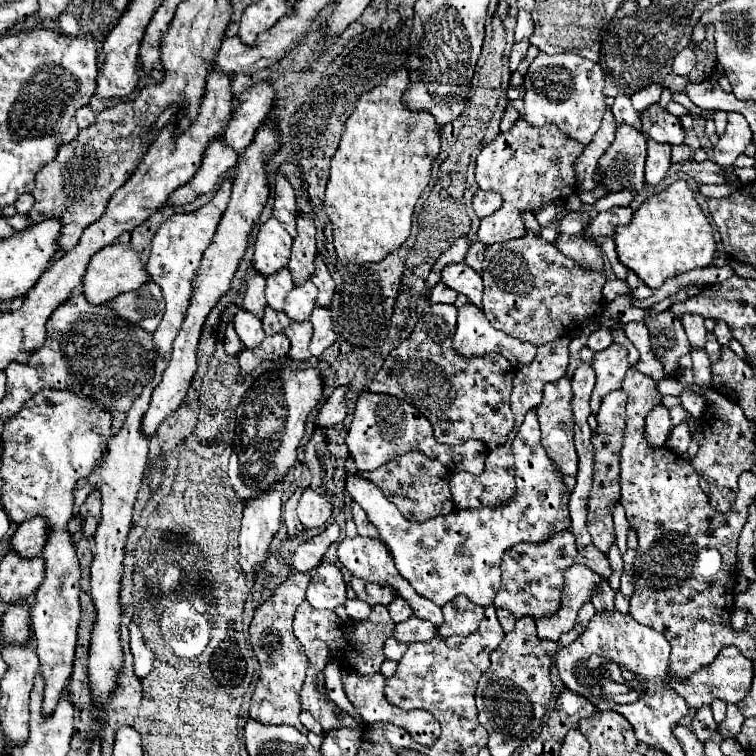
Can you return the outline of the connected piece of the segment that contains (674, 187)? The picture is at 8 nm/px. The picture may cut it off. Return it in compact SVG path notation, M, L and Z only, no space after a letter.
M686 180L670 184L660 194L642 202L634 212L632 222L616 228L614 244L618 260L652 290L660 288L664 280L694 268L704 268L716 258L712 226L694 200L694 192L688 188Z

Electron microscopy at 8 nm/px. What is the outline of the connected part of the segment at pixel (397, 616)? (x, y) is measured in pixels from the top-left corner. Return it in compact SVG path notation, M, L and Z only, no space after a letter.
M402 598L394 600L394 602L388 606L388 610L390 610L390 616L392 616L392 620L394 620L396 624L398 624L398 622L404 622L404 620L408 620L408 618L412 616L410 604L406 604L406 600L402 600Z

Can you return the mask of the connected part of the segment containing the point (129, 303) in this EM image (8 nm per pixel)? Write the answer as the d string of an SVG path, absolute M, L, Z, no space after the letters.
M148 282L138 290L120 294L118 298L114 298L112 306L118 316L138 324L148 332L154 332L164 316L162 290L154 282Z

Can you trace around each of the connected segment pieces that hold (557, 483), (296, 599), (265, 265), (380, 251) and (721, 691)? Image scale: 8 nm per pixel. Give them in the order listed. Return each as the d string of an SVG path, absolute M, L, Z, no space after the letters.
M536 408L526 412L522 426L518 428L514 440L512 440L512 452L516 458L516 494L510 500L510 504L496 506L496 508L480 508L480 510L462 510L456 514L446 514L438 518L430 518L422 524L418 522L408 522L398 508L386 500L386 496L370 484L368 480L348 474L346 476L346 490L350 496L364 508L368 514L368 520L380 530L382 540L390 548L394 556L396 570L404 580L410 582L410 586L424 598L432 600L438 606L444 606L458 594L468 596L474 604L480 606L490 606L494 602L494 596L498 594L500 588L500 560L508 548L512 548L518 542L546 542L550 536L556 532L566 532L570 528L570 514L568 514L568 500L570 500L570 490L566 488L562 474L558 474L558 466L548 458L546 450L540 444L540 426L536 418Z
M294 572L284 584L276 588L270 600L256 608L254 620L250 624L250 644L260 662L260 676L256 682L256 690L252 694L250 718L262 724L288 724L298 728L302 734L308 734L308 730L298 720L298 714L302 710L300 690L306 678L308 658L304 654L302 644L298 644L298 638L292 634L292 618L296 608L304 602L308 582L310 582L308 574Z
M274 216L260 228L256 236L254 268L266 278L288 266L292 238Z
M398 70L380 86L360 96L354 116L346 120L346 132L332 158L330 180L326 186L324 210L332 224L336 258L340 264L380 262L398 250L410 236L414 204L430 182L432 162L440 152L440 136L436 134L434 118L428 112L410 112L402 106L402 94L408 88L408 72Z
M726 646L726 648L722 648L722 652L716 656L716 660L712 664L690 674L688 680L676 680L676 682L670 680L670 688L676 690L690 704L690 708L700 708L700 706L712 704L718 698L728 702L728 704L734 704L734 702L740 702L746 696L746 692L750 690L752 678L754 678L752 662L748 658L744 658L738 652L738 648Z

